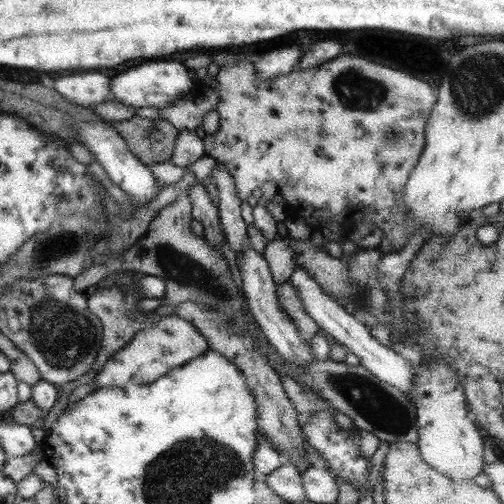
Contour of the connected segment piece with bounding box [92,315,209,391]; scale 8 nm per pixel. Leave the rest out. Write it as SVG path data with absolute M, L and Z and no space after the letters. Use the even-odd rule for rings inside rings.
M178 315L163 316L150 331L136 333L124 348L116 351L107 361L102 370L94 376L92 390L112 387L126 387L132 384L150 384L161 376L167 375L169 370L200 356L209 349L208 341L198 332L190 322Z

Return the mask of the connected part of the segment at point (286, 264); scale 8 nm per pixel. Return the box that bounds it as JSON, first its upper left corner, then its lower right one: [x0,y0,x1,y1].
[263,239,298,284]

